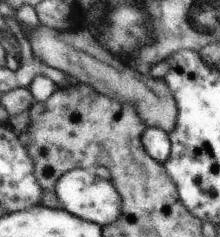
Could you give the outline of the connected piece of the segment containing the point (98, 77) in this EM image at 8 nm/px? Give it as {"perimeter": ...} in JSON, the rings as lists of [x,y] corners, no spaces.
{"perimeter":[[[17,20],[16,22],[23,34],[25,34],[25,38],[29,40],[33,56],[43,62],[43,64],[47,64],[47,66],[57,68],[68,75],[78,78],[81,84],[91,85],[96,91],[103,93],[105,96],[115,98],[123,103],[133,104],[135,110],[137,110],[142,116],[142,119],[146,121],[148,127],[161,127],[168,133],[173,132],[176,128],[180,116],[180,108],[169,83],[163,77],[153,78],[153,76],[145,70],[134,69],[131,65],[117,58],[117,56],[109,52],[96,39],[96,34],[91,29],[79,31],[57,30],[49,28],[48,26],[39,25],[32,31],[24,31],[20,26],[23,24]]]}

